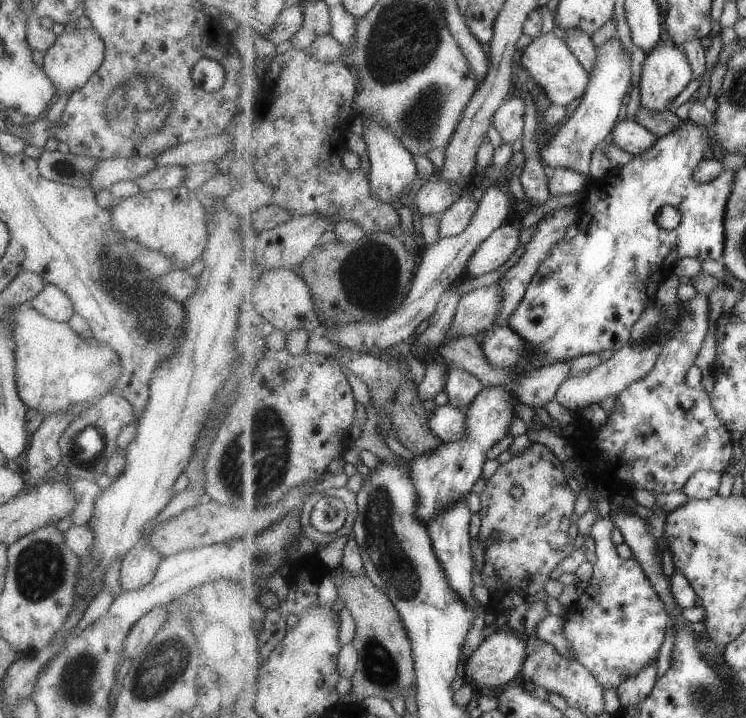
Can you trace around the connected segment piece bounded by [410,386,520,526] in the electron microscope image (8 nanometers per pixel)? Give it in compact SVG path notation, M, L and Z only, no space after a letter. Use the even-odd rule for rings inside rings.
M487 386L477 395L467 409L467 436L457 442L443 442L437 450L416 456L412 460L411 476L417 488L419 506L417 518L425 525L435 520L439 514L447 512L461 498L471 494L473 486L482 477L487 464L487 452L509 433L511 422L517 418L514 407L519 398L499 386Z

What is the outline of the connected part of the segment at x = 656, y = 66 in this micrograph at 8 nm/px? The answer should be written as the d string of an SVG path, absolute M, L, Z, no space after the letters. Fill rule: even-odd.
M660 41L646 56L641 76L638 78L641 105L657 112L666 111L691 81L693 81L693 69L682 47L671 41Z

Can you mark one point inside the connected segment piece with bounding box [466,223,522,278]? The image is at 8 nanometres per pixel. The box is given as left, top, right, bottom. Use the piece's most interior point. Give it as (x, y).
(499, 247)

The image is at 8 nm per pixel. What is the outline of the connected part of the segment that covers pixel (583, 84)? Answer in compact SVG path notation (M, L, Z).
M556 29L535 37L523 50L521 64L528 76L543 88L547 98L555 105L569 106L573 100L584 96L591 82L591 73Z

